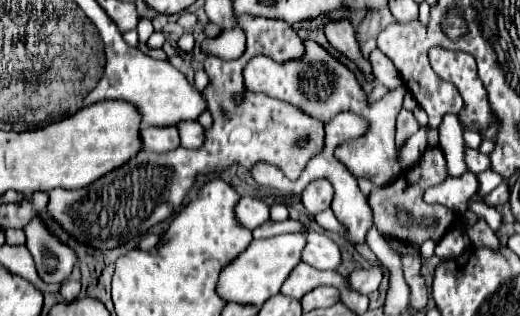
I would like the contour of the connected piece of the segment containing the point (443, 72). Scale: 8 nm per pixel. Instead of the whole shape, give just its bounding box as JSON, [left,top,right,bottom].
[429,47,497,133]

